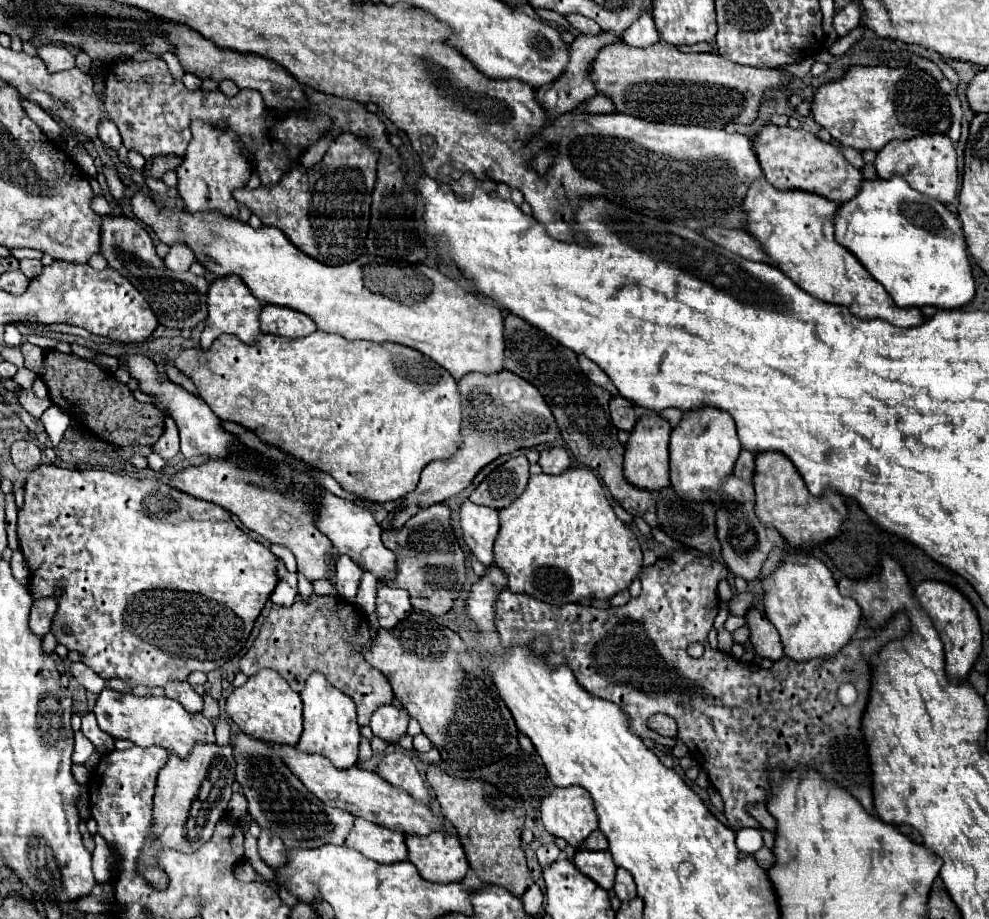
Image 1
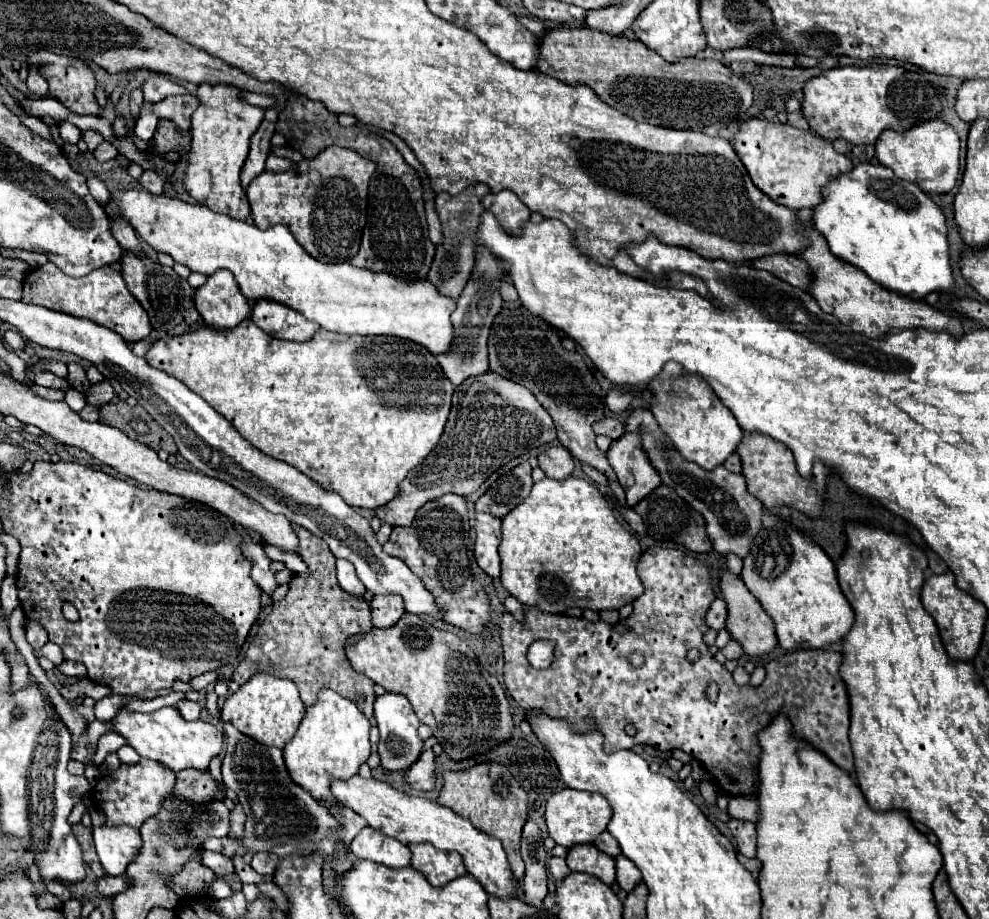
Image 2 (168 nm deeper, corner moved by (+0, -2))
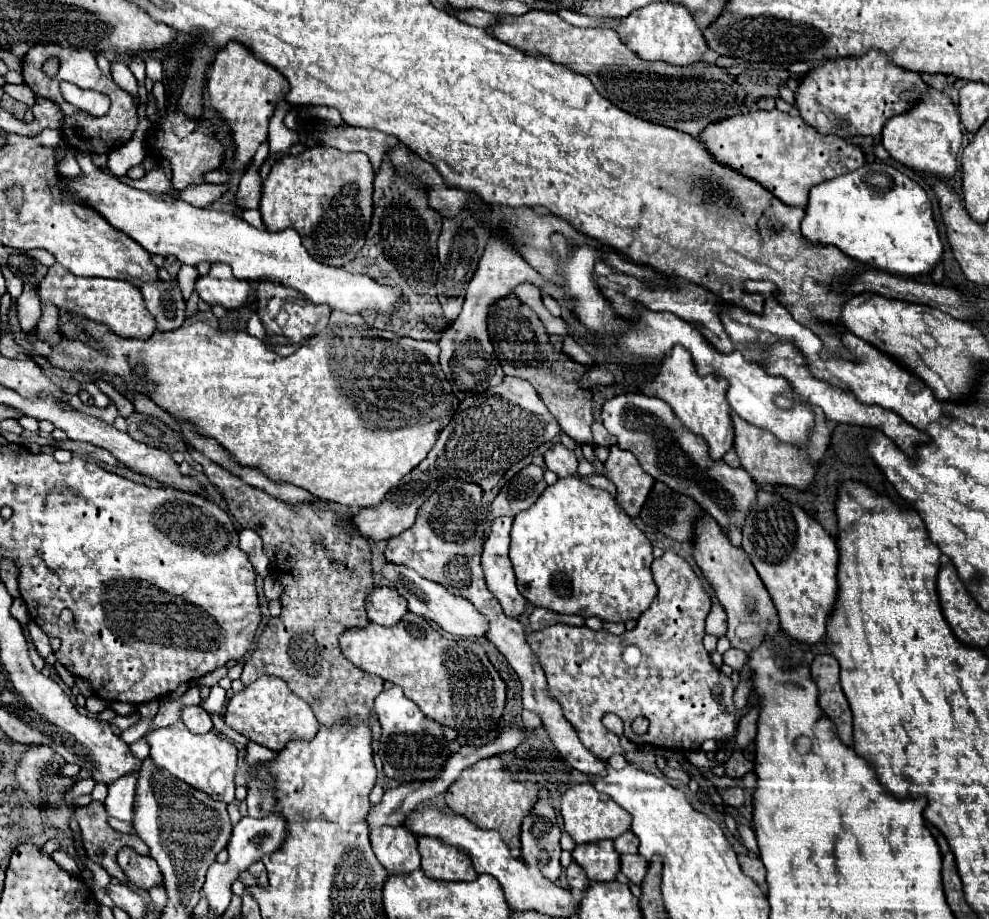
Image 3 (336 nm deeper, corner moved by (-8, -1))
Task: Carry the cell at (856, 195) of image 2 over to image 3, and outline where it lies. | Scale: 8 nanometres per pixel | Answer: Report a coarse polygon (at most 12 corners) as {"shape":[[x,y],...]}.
{"shape":[[886,163],[814,185],[804,239],[926,275],[942,241],[926,191]]}

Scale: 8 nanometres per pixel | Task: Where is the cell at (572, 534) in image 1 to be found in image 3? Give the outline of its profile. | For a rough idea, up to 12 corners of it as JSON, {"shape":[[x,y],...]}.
{"shape":[[558,479],[514,517],[534,607],[626,623],[658,595],[648,537]]}

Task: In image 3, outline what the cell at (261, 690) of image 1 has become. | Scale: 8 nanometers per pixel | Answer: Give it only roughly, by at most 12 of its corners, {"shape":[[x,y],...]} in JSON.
{"shape":[[260,677],[226,705],[224,723],[282,751],[320,727],[280,677]]}

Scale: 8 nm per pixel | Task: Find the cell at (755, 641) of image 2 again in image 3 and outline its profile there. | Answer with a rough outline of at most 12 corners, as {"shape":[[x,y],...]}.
{"shape":[[710,515],[694,523],[694,561],[750,653],[780,629],[752,561]]}

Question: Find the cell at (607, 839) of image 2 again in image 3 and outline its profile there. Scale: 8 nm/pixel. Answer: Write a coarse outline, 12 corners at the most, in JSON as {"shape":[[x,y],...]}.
{"shape":[[632,831],[614,841],[616,851],[638,853],[638,841]]}

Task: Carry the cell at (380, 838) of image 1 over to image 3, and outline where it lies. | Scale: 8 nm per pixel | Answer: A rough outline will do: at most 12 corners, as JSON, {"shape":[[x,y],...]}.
{"shape":[[404,827],[370,833],[378,861],[392,875],[420,869],[416,837]]}

